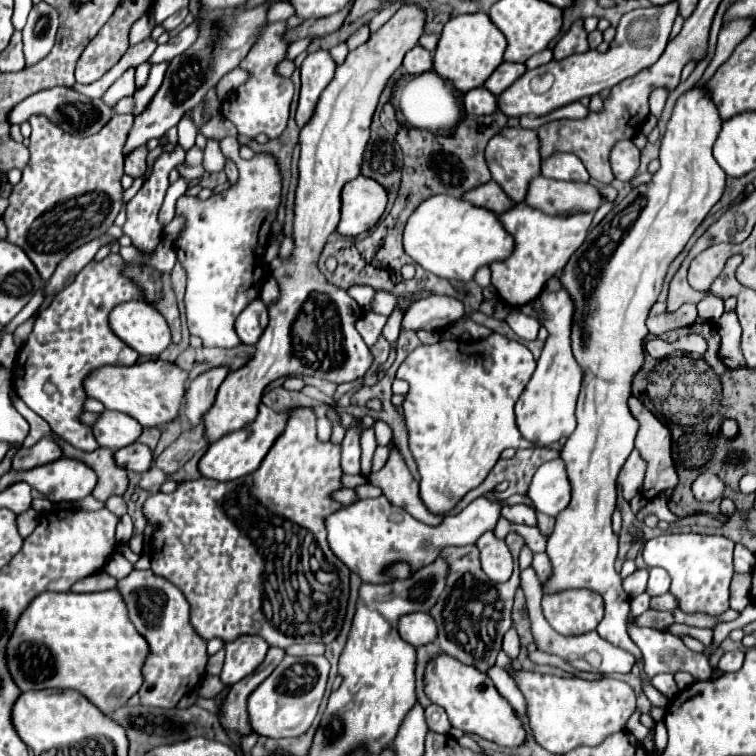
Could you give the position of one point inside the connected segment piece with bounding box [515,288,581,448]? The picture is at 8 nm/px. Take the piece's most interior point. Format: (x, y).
(545, 412)

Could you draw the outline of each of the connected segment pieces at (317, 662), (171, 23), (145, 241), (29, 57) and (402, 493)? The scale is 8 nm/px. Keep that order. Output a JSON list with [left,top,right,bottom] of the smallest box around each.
[[247,656,329,738],[161,8,187,32],[123,144,185,252],[23,2,57,64],[369,440,443,526]]

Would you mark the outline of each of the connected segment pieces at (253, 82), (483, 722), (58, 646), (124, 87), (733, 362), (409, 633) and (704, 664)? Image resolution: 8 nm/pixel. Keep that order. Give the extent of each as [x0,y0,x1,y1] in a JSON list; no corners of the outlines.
[[221,22,293,138],[425,656,527,748],[7,588,149,716],[103,68,135,106],[715,312,745,370],[399,612,437,646],[629,626,711,708]]

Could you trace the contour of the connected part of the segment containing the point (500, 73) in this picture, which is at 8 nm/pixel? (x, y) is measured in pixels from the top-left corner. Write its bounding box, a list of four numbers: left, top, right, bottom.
[485,62,525,94]

